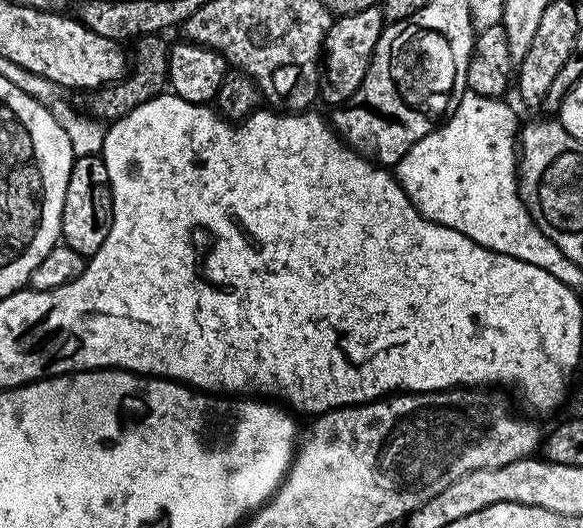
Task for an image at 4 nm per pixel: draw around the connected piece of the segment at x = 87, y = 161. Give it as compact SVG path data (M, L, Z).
M98 155L74 157L71 176L67 180L67 196L63 196L63 216L61 217L60 241L75 248L86 260L92 258L103 240L111 232L113 223L113 193L109 185L111 176L107 176L105 159Z

